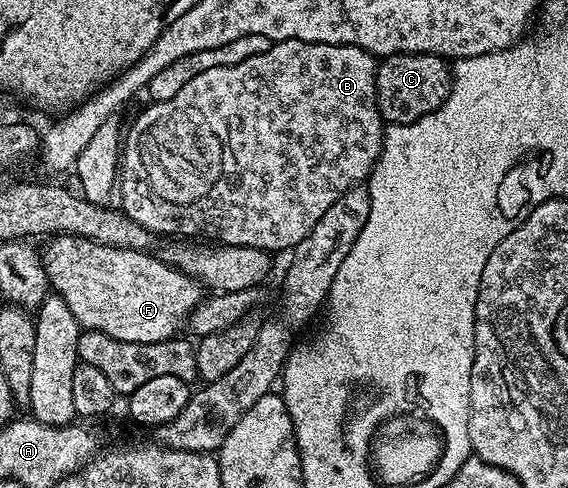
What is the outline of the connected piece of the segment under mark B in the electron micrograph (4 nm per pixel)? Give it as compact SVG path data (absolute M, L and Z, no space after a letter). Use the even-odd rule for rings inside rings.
M285 39L272 42L269 50L265 53L257 53L257 57L249 57L249 61L241 61L237 65L221 65L217 69L205 69L205 73L197 73L197 77L193 77L193 81L189 81L189 85L185 85L185 89L181 89L181 93L177 93L177 97L169 97L169 101L161 101L160 103L152 102L150 104L151 107L145 108L136 117L135 124L131 128L129 126L126 128L125 138L122 140L121 146L121 170L118 172L117 178L117 195L119 199L120 197L123 198L123 203L121 203L122 211L133 221L137 221L137 225L141 225L155 237L159 237L159 235L171 235L167 237L198 237L200 240L214 241L216 244L225 247L252 247L268 253L276 253L275 251L290 252L310 233L313 225L317 225L317 221L321 221L321 217L325 217L325 209L329 209L329 205L333 205L333 201L340 199L349 188L362 184L370 176L376 161L379 159L379 154L383 148L385 120L380 117L379 107L375 104L376 66L376 56L370 55L368 51L360 47L329 45L328 43L306 43L300 39Z

